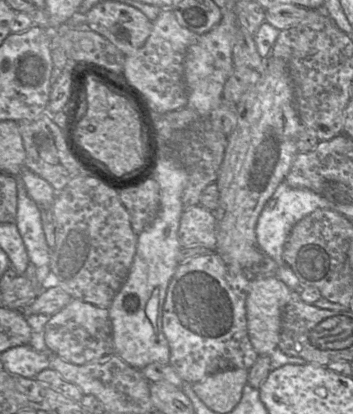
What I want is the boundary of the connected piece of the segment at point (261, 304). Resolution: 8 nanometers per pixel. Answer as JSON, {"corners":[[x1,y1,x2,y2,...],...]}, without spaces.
{"corners":[[277,276,250,277,246,299,246,318,248,336,259,356,269,356,278,348,282,310,289,301,292,290]]}

